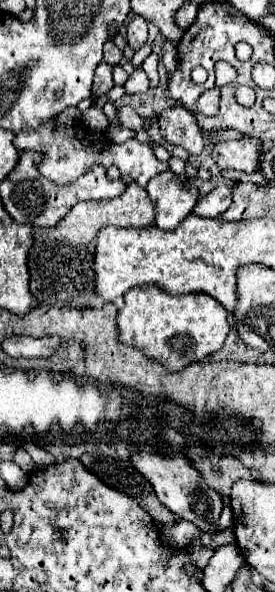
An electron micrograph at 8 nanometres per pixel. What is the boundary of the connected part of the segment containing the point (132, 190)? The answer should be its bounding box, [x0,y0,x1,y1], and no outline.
[28,185,154,309]

